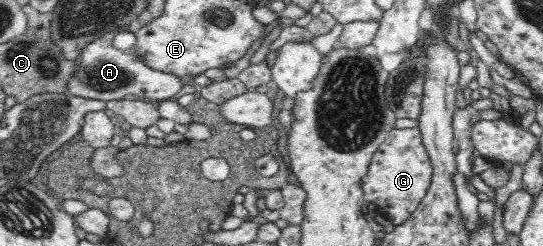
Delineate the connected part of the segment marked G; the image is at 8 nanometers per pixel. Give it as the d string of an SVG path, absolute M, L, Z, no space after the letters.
M419 127L391 129L385 142L373 154L371 164L365 176L361 178L359 187L364 194L366 204L374 202L378 211L385 214L397 227L417 210L419 203L425 198L432 182L432 162L422 141Z

